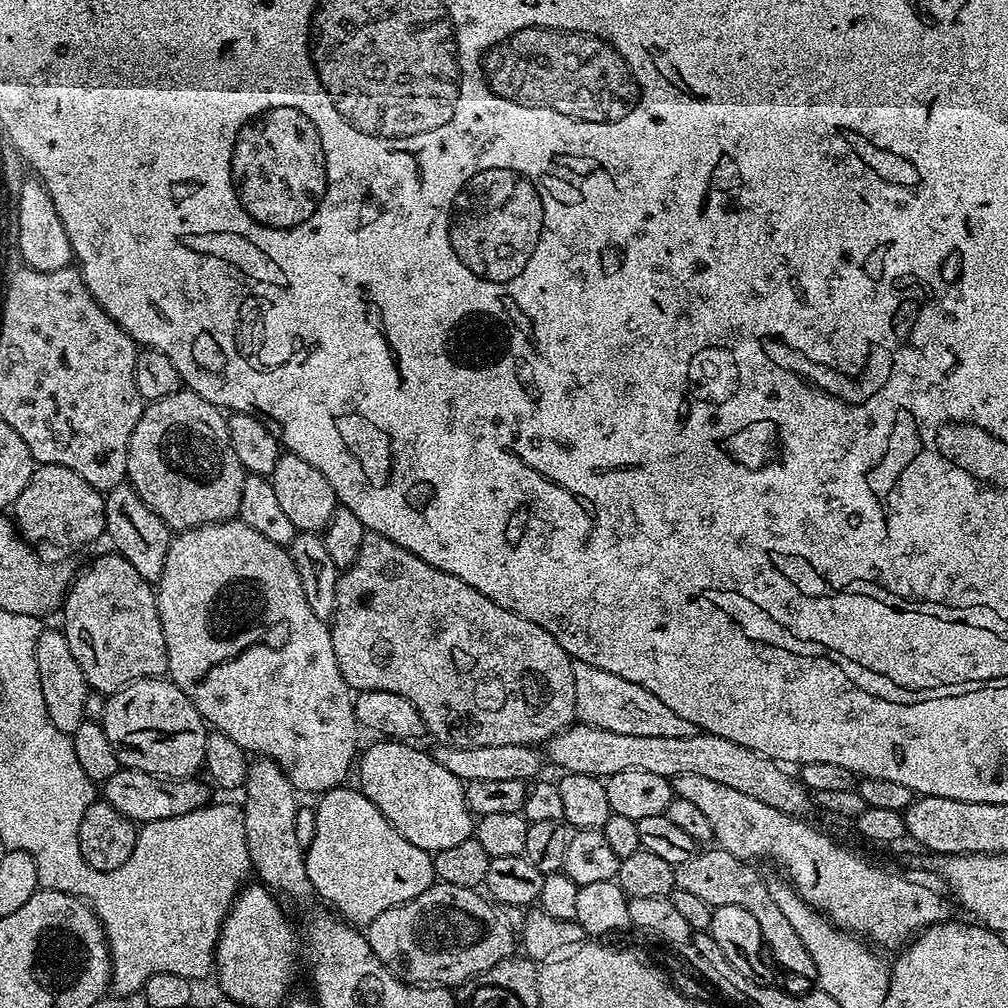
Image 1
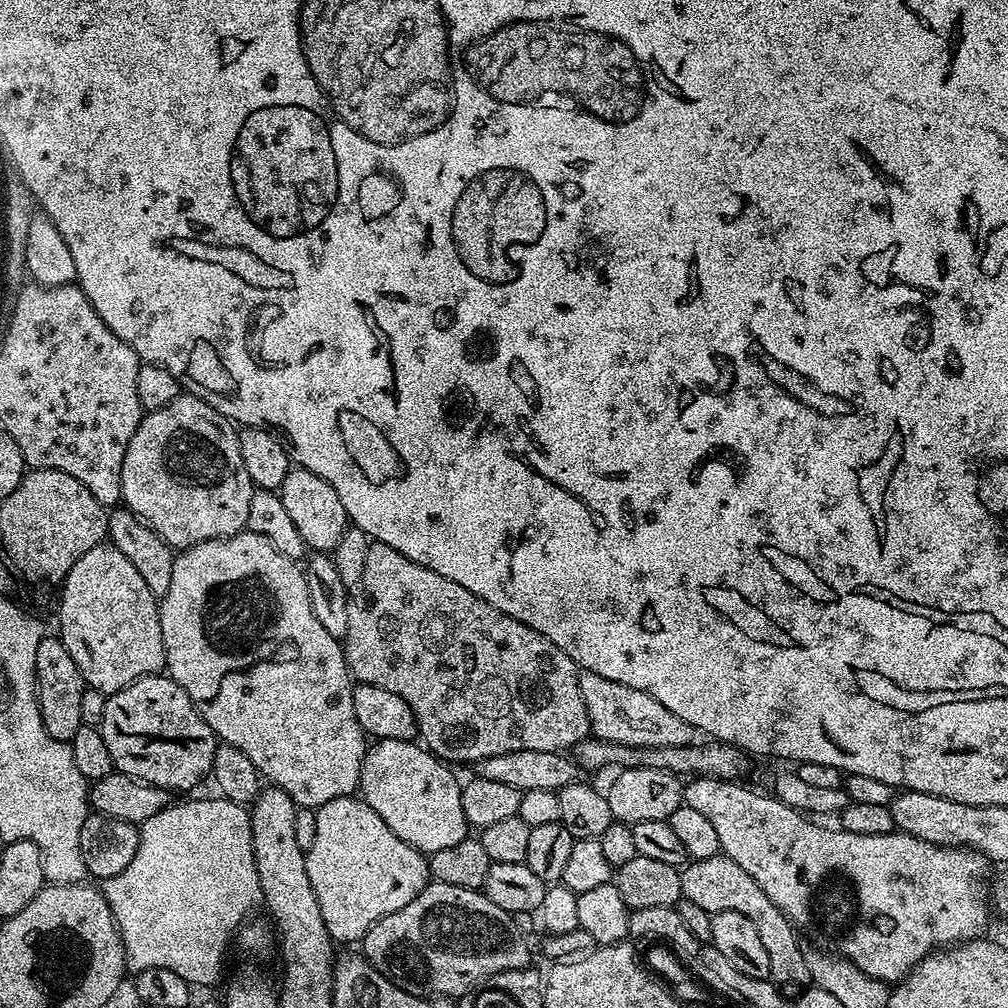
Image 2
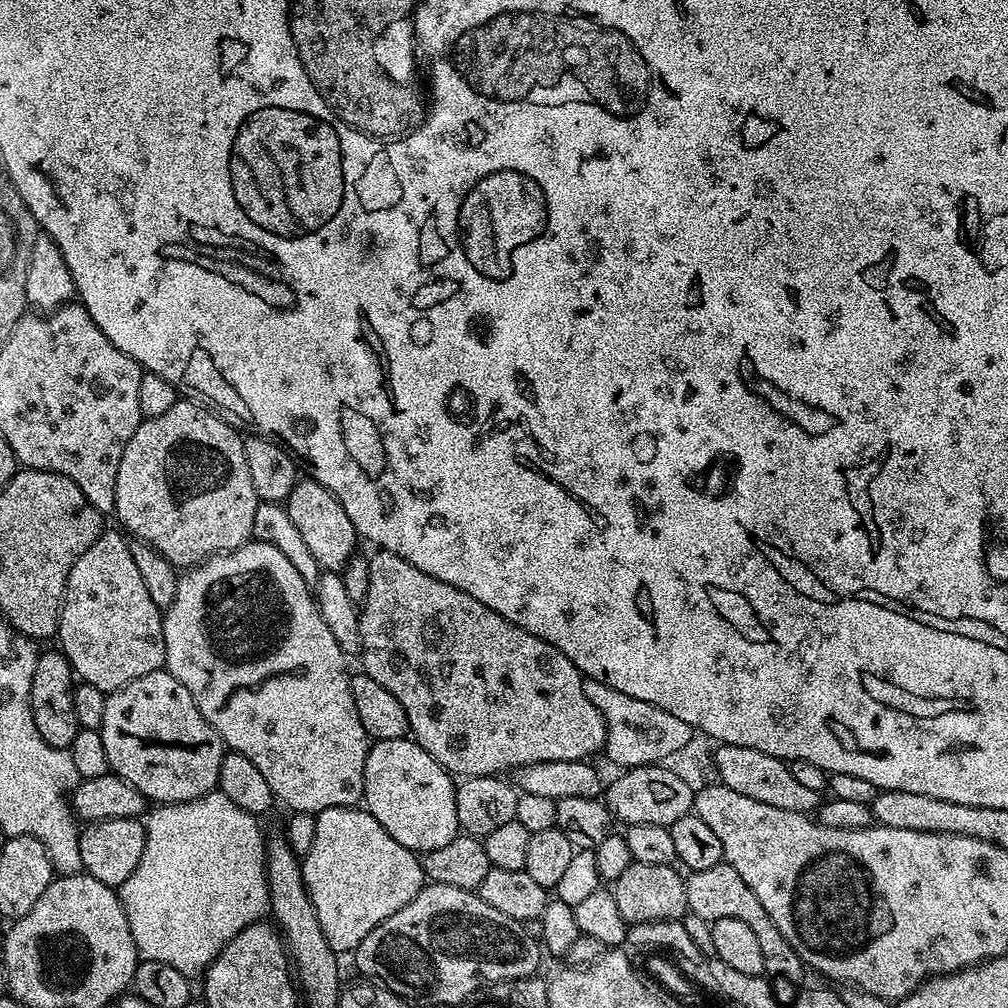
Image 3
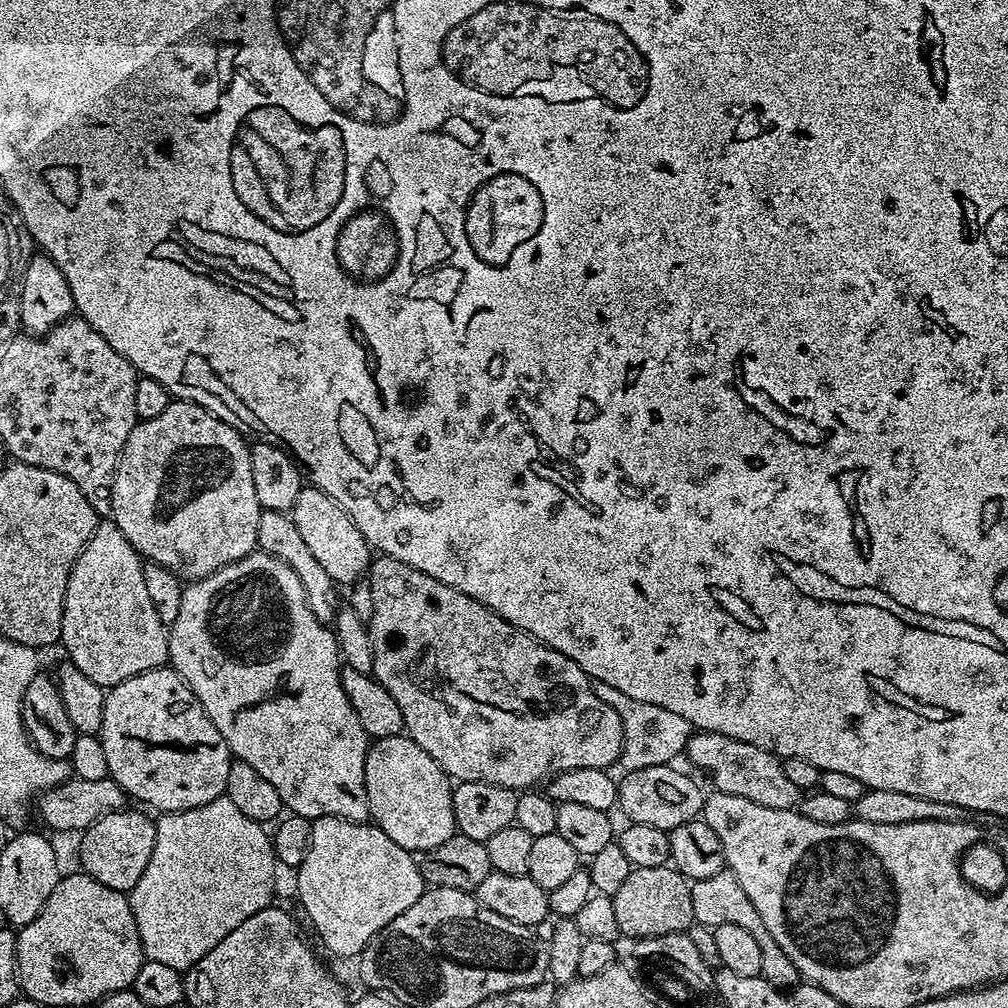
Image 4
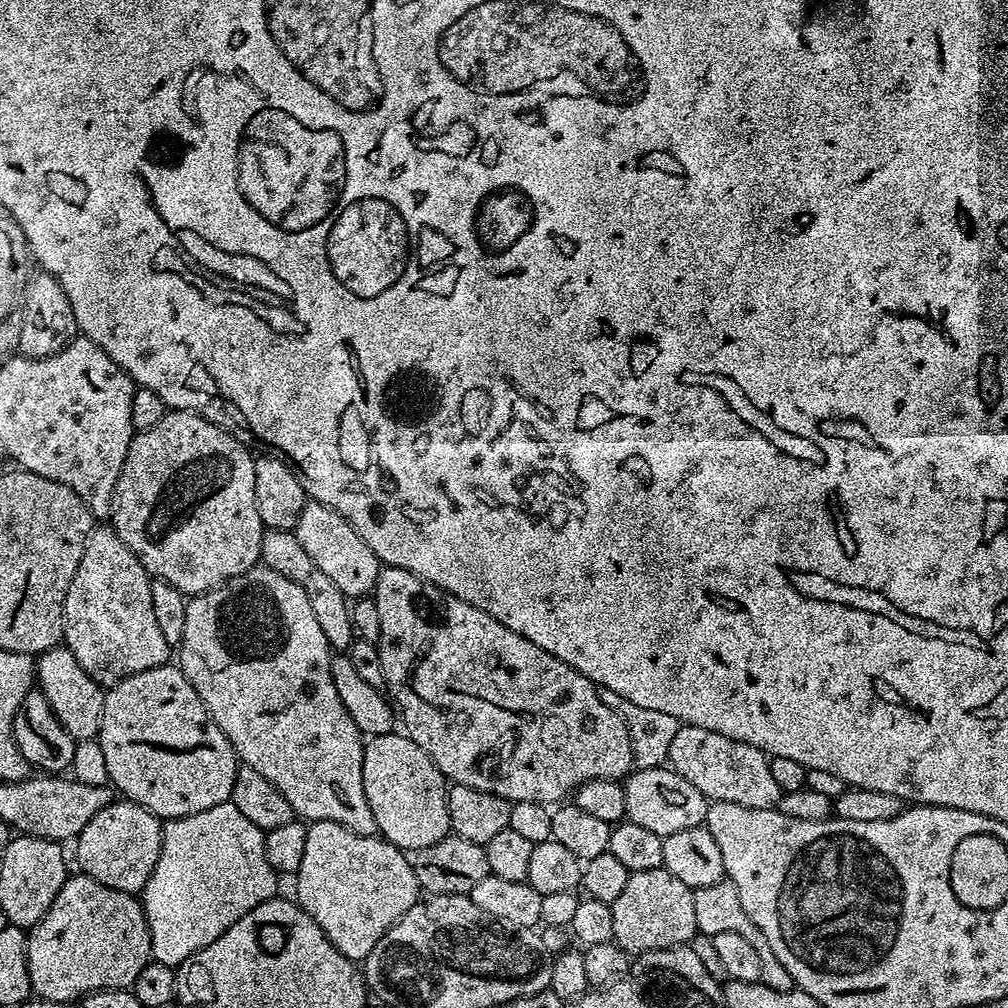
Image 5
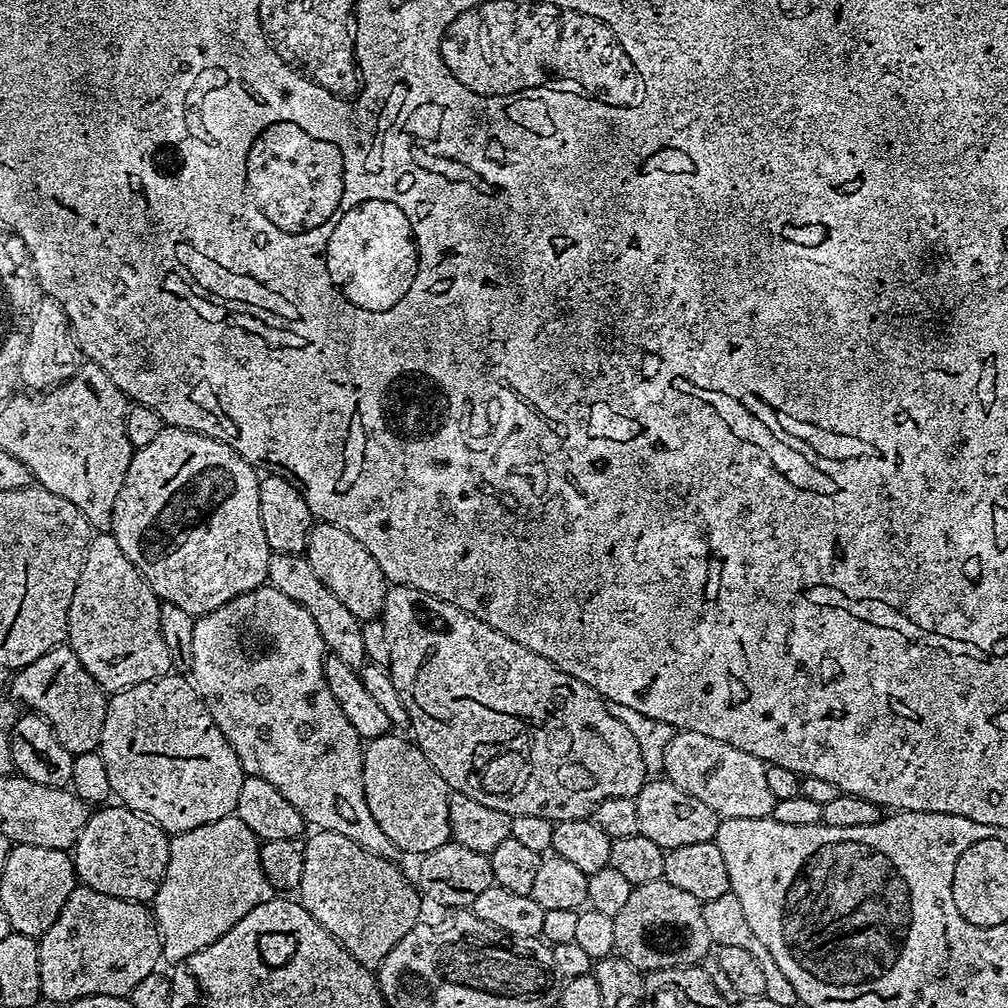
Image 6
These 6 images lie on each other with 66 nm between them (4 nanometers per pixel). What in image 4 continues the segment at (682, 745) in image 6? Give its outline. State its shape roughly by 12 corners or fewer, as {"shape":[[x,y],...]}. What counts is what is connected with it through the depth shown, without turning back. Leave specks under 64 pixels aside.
{"shape":[[697,731],[686,757],[717,792],[795,809],[781,757]]}

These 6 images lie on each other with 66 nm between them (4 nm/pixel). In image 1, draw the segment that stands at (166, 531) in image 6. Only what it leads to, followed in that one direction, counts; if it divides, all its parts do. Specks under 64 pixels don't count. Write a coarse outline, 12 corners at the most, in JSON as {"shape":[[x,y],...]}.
{"shape":[[145,403],[126,480],[168,528],[237,519],[225,413]]}

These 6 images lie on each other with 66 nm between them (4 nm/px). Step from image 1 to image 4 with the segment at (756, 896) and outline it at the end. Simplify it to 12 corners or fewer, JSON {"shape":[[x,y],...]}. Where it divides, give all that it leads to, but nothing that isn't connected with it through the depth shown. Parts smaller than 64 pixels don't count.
{"shape":[[733,872],[691,881],[694,921],[742,926],[762,950],[760,975],[775,988],[801,983]]}

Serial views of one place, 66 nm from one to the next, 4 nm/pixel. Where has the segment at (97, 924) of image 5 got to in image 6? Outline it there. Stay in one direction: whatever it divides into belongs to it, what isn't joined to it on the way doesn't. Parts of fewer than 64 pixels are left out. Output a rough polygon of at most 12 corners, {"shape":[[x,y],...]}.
{"shape":[[78,886],[38,938],[41,997],[128,996],[157,971],[149,905]]}

